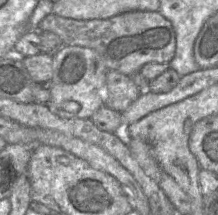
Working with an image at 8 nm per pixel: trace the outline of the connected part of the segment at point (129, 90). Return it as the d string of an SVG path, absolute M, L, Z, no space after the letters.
M108 70L105 85L105 106L122 113L141 93L140 85L133 76Z

